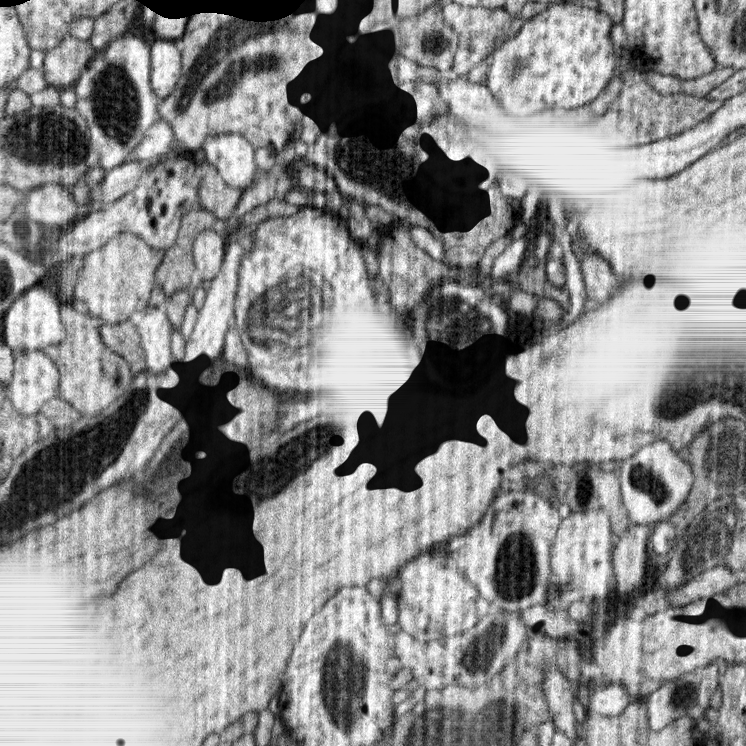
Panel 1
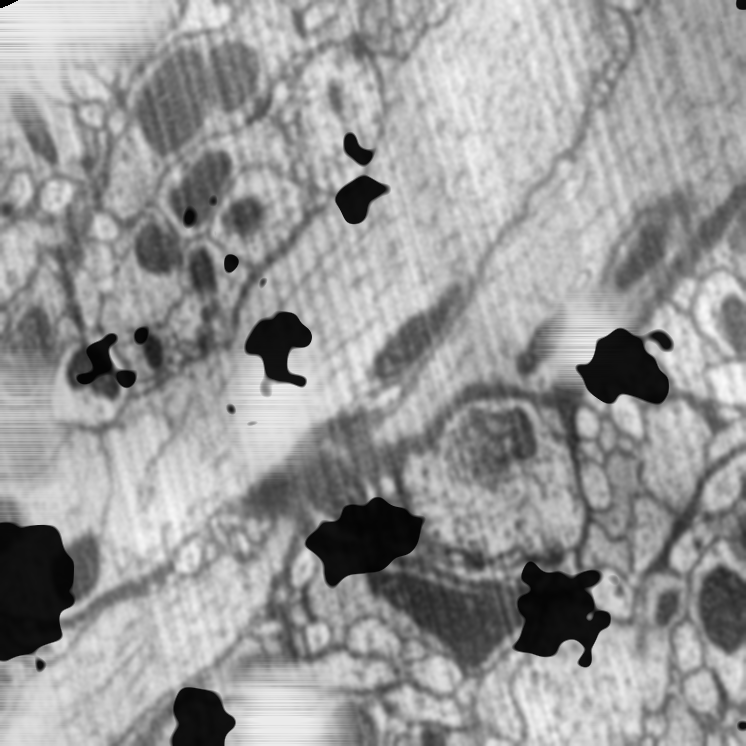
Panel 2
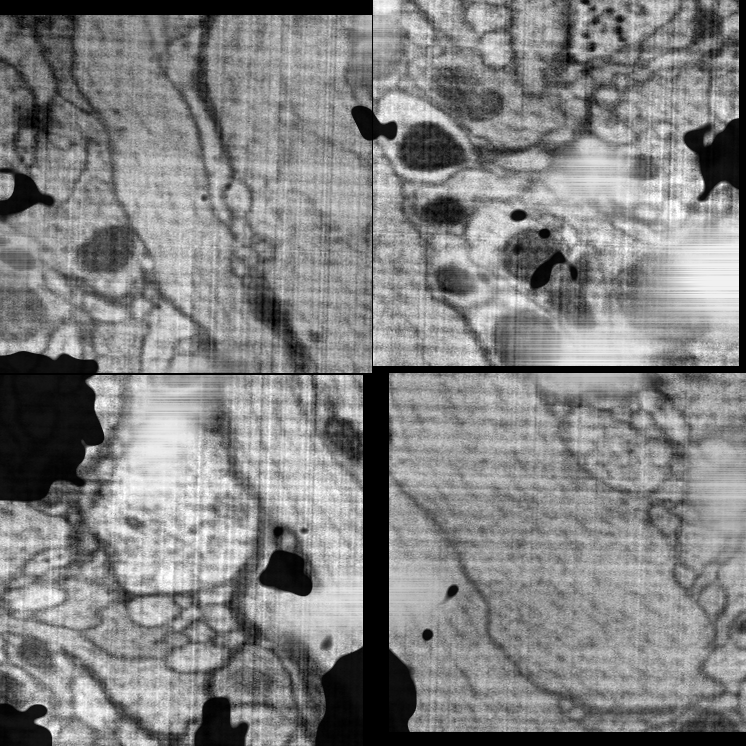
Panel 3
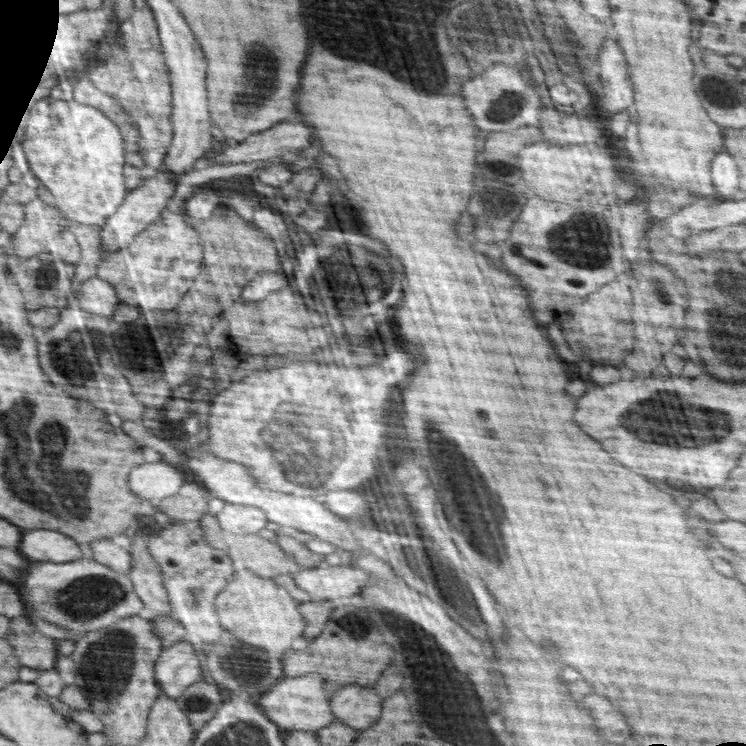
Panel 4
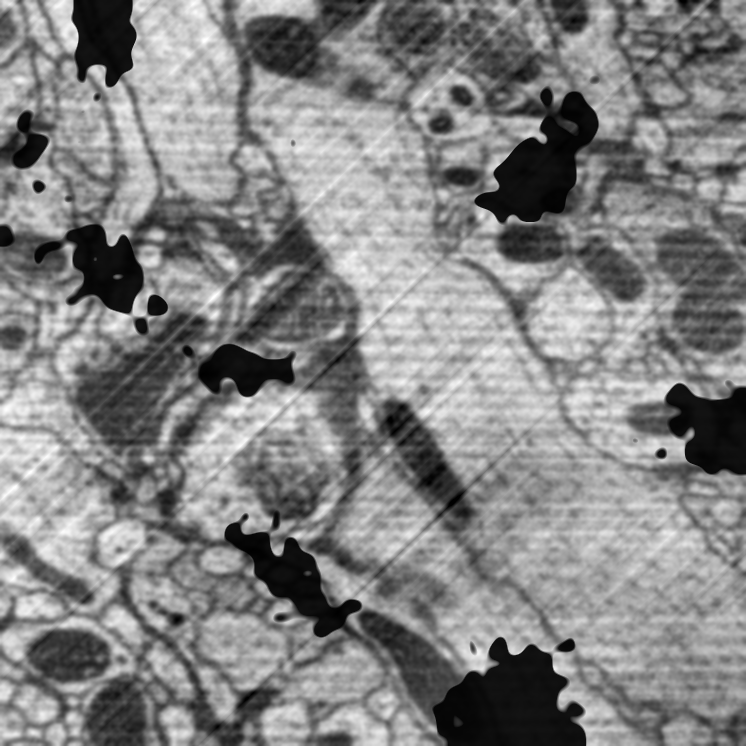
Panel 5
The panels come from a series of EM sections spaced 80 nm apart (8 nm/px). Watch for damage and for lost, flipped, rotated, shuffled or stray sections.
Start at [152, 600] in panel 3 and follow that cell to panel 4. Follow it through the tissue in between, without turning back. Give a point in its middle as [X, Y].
[239, 519]

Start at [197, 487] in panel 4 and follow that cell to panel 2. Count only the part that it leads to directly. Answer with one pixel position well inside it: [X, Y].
[598, 549]

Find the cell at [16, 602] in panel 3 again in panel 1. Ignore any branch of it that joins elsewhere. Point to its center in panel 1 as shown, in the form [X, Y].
[232, 156]

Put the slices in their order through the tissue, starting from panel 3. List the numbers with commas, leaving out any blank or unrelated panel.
3, 2, 5, 1, 4

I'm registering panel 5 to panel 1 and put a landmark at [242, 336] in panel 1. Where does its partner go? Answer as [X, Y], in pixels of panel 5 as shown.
[307, 522]

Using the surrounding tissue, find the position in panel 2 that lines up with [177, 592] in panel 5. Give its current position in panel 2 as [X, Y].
[634, 516]

